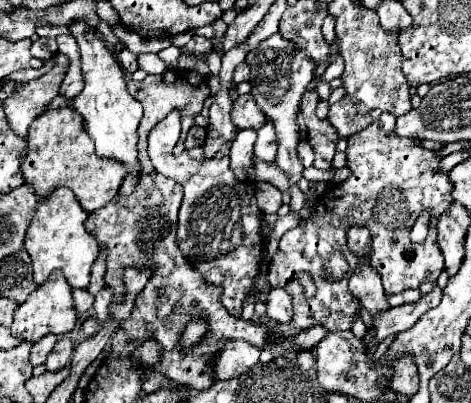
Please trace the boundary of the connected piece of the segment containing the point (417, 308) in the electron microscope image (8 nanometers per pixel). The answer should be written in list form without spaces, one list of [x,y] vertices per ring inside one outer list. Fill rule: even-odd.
[[[434,287],[430,293],[424,293],[420,297],[420,301],[416,301],[416,303],[410,303],[406,307],[392,307],[390,311],[384,311],[384,313],[376,315],[374,317],[376,329],[368,331],[368,335],[364,337],[364,343],[370,345],[372,337],[382,341],[388,335],[396,335],[396,333],[402,333],[402,331],[410,329],[428,309],[436,307],[440,303],[440,299],[442,299],[442,289]]]

